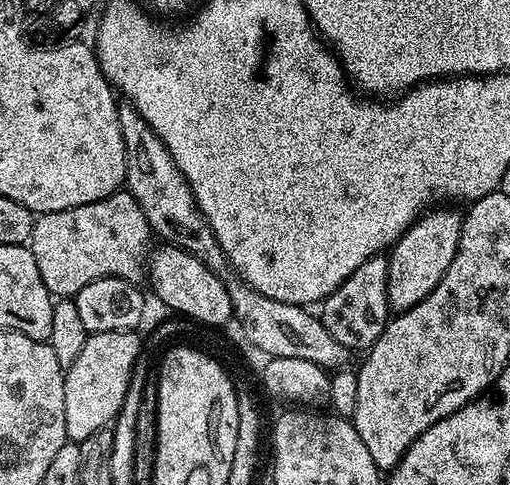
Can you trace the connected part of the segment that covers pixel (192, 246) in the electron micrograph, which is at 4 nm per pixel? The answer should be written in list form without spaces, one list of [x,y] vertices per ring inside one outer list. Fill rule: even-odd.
[[[131,105],[118,106],[118,125],[122,125],[122,141],[126,145],[126,189],[138,201],[138,209],[142,209],[150,229],[160,235],[165,244],[181,247],[186,253],[198,257],[214,277],[226,285],[226,293],[230,293],[232,319],[240,326],[244,339],[252,347],[257,347],[264,357],[291,360],[297,363],[310,362],[314,366],[323,367],[328,373],[341,370],[350,358],[349,352],[322,325],[319,314],[312,315],[307,306],[286,301],[274,301],[274,297],[266,297],[249,287],[248,282],[232,268],[226,253],[222,253],[222,245],[218,245],[216,234],[198,209],[194,193],[178,165],[174,165],[174,157],[158,133],[150,129],[150,125]]]

